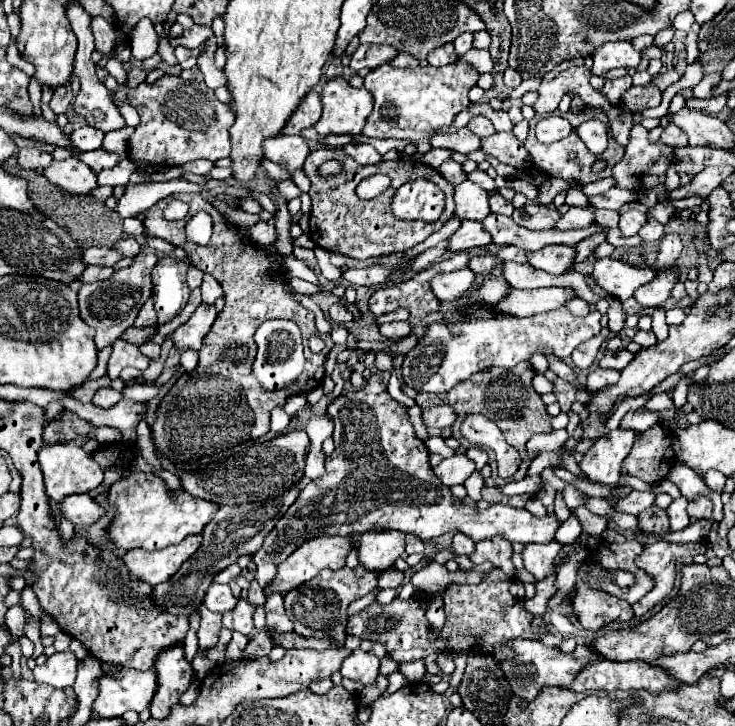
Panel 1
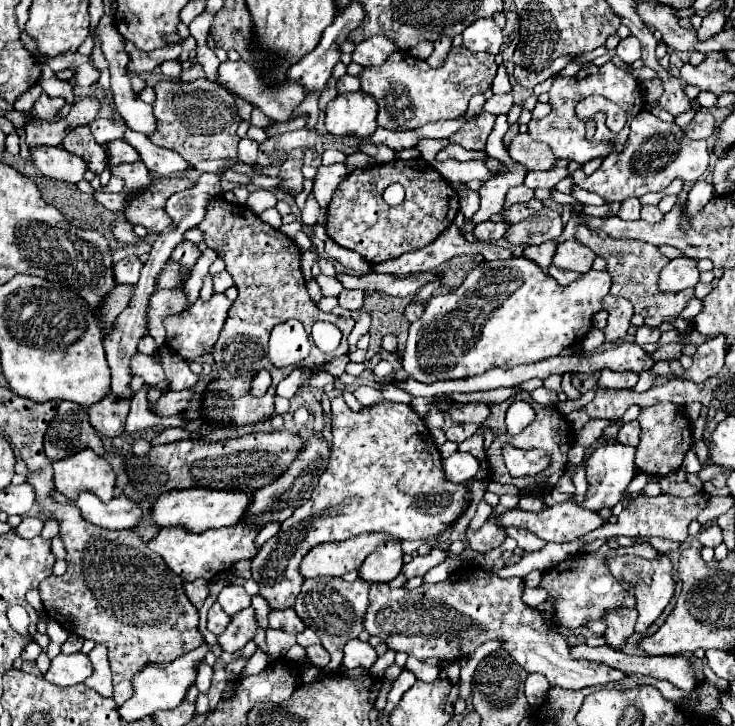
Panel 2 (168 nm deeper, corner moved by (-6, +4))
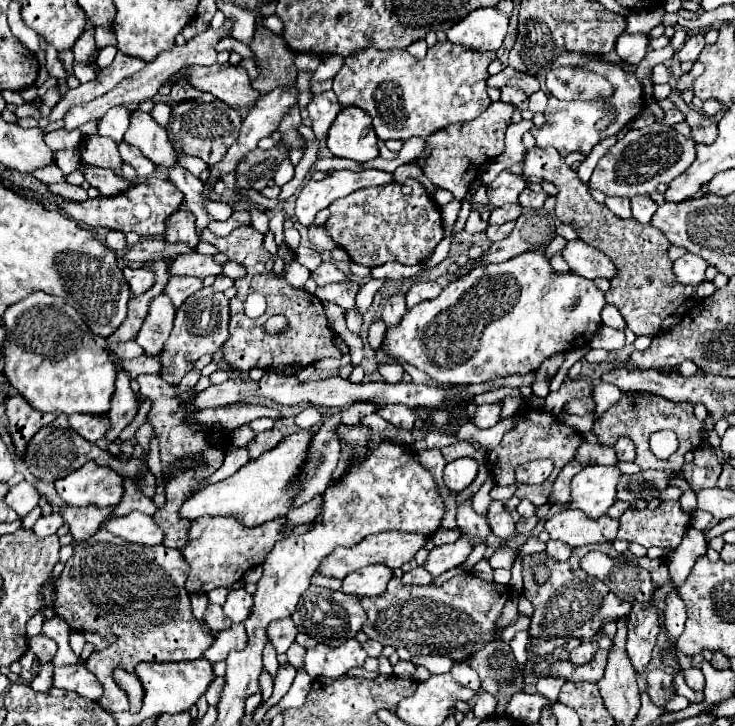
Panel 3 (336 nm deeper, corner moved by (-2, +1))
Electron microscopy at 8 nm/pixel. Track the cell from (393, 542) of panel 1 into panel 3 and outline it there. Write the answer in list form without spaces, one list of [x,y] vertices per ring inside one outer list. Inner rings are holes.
[[[369,565],[355,573],[349,573],[343,579],[341,591],[353,597],[373,597],[385,591],[389,579],[393,577],[393,571],[385,565]]]

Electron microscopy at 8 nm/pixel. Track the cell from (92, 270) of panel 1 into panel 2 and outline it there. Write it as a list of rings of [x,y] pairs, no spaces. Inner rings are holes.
[[[129,256],[129,258],[123,258],[113,264],[113,274],[119,284],[123,284],[123,282],[135,284],[139,280],[141,268],[143,268],[143,262],[137,256]]]

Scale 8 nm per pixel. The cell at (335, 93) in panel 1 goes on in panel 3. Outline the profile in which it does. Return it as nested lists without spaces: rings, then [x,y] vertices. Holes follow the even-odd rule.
[[[359,107],[343,109],[329,129],[327,147],[333,157],[353,159],[357,163],[365,163],[379,157],[371,117],[367,117],[367,113],[363,113],[363,109]]]

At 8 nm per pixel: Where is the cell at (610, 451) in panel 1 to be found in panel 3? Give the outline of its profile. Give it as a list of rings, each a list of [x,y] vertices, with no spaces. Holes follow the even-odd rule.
[[[593,465],[581,469],[571,481],[569,509],[579,509],[587,517],[597,519],[617,501],[615,491],[619,483],[619,467]]]

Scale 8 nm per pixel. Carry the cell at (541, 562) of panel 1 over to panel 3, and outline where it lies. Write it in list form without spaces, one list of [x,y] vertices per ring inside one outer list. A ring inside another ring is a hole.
[[[491,501],[489,509],[487,509],[487,523],[489,523],[493,535],[497,535],[501,539],[509,539],[515,535],[515,521],[501,501]]]

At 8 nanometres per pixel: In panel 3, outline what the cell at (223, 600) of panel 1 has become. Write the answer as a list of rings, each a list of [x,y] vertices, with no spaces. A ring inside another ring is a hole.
[[[241,587],[241,589],[229,591],[223,611],[233,623],[243,623],[251,615],[251,607],[253,607],[253,597]]]

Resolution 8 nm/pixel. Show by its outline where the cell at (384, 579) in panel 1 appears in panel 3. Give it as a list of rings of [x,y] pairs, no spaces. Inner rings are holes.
[[[459,537],[455,543],[451,545],[443,545],[443,547],[435,547],[429,551],[429,559],[425,569],[433,575],[439,577],[441,573],[445,573],[451,567],[463,565],[469,557],[469,553],[473,551],[473,543],[467,537]]]

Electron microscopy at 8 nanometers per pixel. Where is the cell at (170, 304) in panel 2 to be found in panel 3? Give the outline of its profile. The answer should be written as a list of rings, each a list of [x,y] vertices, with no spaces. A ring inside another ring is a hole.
[[[171,277],[167,283],[167,295],[171,297],[173,305],[179,307],[189,295],[193,295],[195,291],[199,291],[203,287],[203,279],[197,277]]]

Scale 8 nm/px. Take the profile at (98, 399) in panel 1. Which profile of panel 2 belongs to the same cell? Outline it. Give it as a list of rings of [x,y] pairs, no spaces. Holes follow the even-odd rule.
[[[109,394],[107,398],[99,400],[95,406],[89,408],[89,420],[91,426],[105,436],[119,436],[125,432],[125,418],[131,408],[129,398],[115,398],[115,394]]]

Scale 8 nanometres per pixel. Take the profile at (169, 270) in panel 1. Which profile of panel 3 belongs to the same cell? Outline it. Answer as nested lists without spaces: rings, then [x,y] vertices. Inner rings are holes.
[[[175,211],[173,215],[167,217],[165,221],[167,229],[165,229],[165,241],[175,243],[175,241],[185,241],[189,245],[197,245],[199,237],[197,237],[197,229],[195,229],[195,215],[189,211]]]

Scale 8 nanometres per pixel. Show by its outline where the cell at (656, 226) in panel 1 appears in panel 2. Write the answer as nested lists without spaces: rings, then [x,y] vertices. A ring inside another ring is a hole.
[[[643,206],[641,208],[641,218],[649,224],[659,224],[663,220],[663,212],[657,206]]]

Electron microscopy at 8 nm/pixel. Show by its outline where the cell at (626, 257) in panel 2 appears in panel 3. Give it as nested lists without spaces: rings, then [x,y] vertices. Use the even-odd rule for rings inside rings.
[[[551,147],[529,149],[525,153],[523,171],[527,177],[541,177],[561,189],[561,199],[555,207],[557,219],[569,223],[577,231],[581,241],[603,251],[619,269],[619,277],[611,281],[611,289],[605,293],[605,301],[621,311],[627,327],[635,335],[653,337],[655,333],[659,333],[663,319],[669,317],[685,301],[685,297],[693,295],[693,287],[681,285],[671,273],[673,261],[667,255],[671,243],[667,243],[667,237],[653,225],[639,225],[639,221],[635,219],[615,217],[605,205],[597,203],[591,197],[577,171],[573,171],[565,163],[565,159]]]

